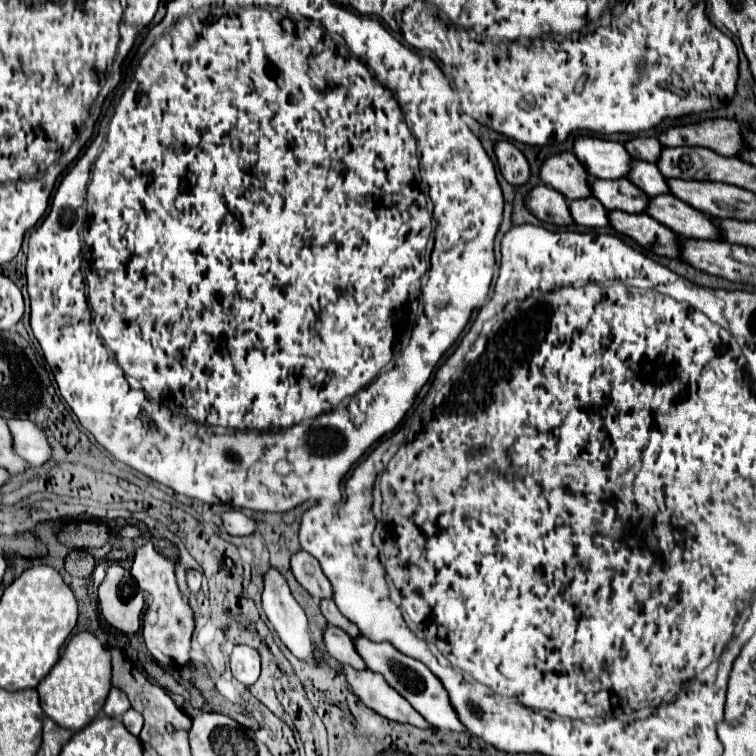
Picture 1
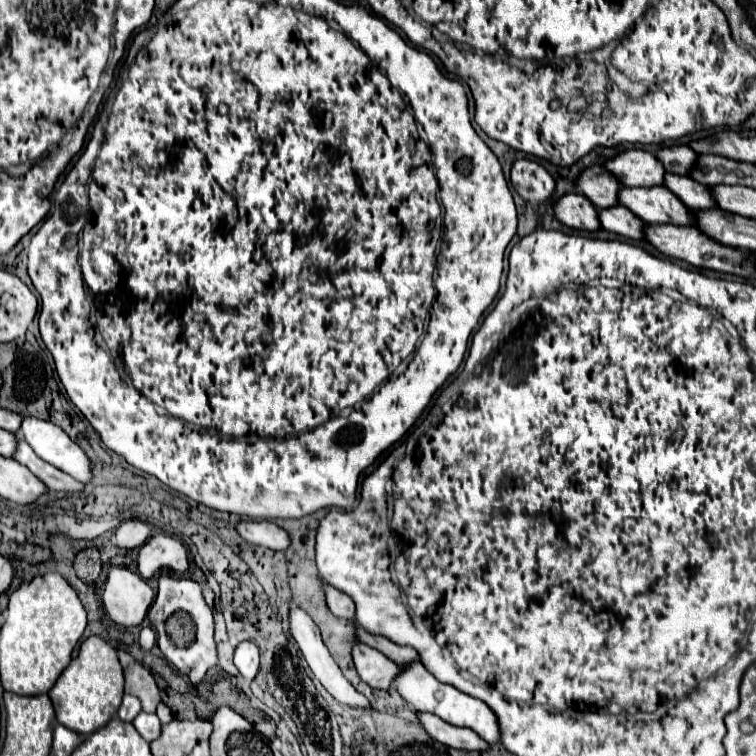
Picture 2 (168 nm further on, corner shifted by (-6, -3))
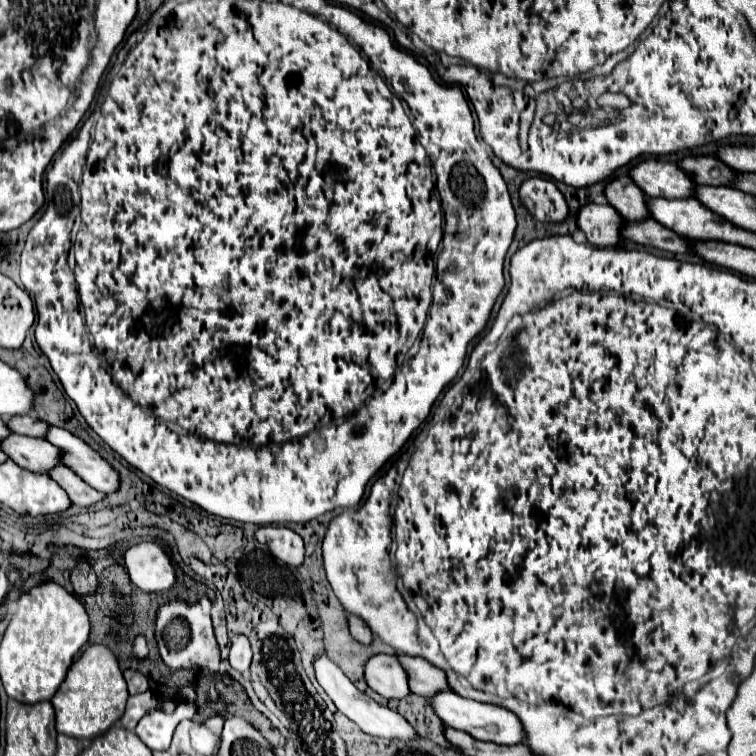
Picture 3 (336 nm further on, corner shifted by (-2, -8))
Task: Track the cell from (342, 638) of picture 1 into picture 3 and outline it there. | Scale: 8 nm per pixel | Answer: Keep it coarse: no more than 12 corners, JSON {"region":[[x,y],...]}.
{"region":[[371,656],[365,682],[385,698],[411,694],[395,656]]}

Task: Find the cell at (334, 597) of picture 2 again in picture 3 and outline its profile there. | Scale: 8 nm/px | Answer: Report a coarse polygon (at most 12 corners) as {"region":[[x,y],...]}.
{"region":[[347,614],[349,632],[361,644],[371,644],[373,634],[359,616]]}

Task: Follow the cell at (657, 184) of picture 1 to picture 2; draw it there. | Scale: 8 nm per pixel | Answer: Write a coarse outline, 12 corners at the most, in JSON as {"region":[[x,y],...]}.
{"region":[[665,175],[671,189],[689,209],[713,209],[711,187],[691,177]]}

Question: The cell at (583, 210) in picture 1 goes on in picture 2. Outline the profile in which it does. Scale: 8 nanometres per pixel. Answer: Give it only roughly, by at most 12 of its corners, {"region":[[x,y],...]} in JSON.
{"region":[[627,207],[599,211],[603,229],[645,239],[645,225]]}

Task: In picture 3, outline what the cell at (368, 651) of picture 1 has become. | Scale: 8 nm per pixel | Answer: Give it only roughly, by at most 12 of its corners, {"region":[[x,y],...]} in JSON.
{"region":[[449,690],[429,698],[445,726],[477,740],[523,742],[519,718],[505,708]]}

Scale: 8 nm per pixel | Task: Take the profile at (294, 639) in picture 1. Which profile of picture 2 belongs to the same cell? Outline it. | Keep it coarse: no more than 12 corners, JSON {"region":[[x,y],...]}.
{"region":[[303,609],[289,615],[313,675],[339,703],[373,709],[345,679],[319,627]]}

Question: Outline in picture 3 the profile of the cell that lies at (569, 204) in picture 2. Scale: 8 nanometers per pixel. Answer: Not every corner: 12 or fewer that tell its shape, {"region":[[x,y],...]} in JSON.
{"region":[[581,206],[577,226],[593,246],[621,242],[623,220],[611,206]]}

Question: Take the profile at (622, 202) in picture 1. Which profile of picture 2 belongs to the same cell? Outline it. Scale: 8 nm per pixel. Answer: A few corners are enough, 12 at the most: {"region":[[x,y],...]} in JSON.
{"region":[[623,187],[619,203],[645,223],[695,225],[667,187]]}

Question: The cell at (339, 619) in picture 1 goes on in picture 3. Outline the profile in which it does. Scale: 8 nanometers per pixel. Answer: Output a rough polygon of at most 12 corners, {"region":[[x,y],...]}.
{"region":[[397,654],[409,690],[429,698],[449,688],[445,672],[425,658]]}

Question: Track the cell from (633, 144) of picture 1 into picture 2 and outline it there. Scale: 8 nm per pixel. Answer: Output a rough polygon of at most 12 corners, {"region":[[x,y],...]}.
{"region":[[687,145],[663,147],[657,157],[669,173],[687,175],[699,155]]}

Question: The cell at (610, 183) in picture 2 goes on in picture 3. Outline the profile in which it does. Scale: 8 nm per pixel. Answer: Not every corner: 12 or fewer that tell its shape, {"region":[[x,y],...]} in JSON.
{"region":[[617,176],[603,190],[625,222],[649,216],[645,194],[629,176]]}

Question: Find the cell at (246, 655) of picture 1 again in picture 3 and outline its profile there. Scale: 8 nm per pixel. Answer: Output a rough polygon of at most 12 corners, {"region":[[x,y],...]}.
{"region":[[245,636],[231,644],[229,662],[245,674],[251,666],[251,644]]}

